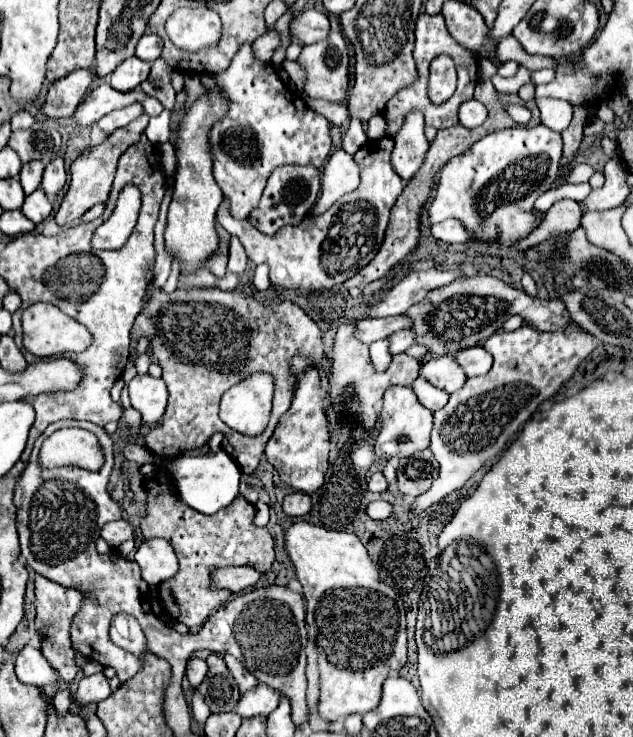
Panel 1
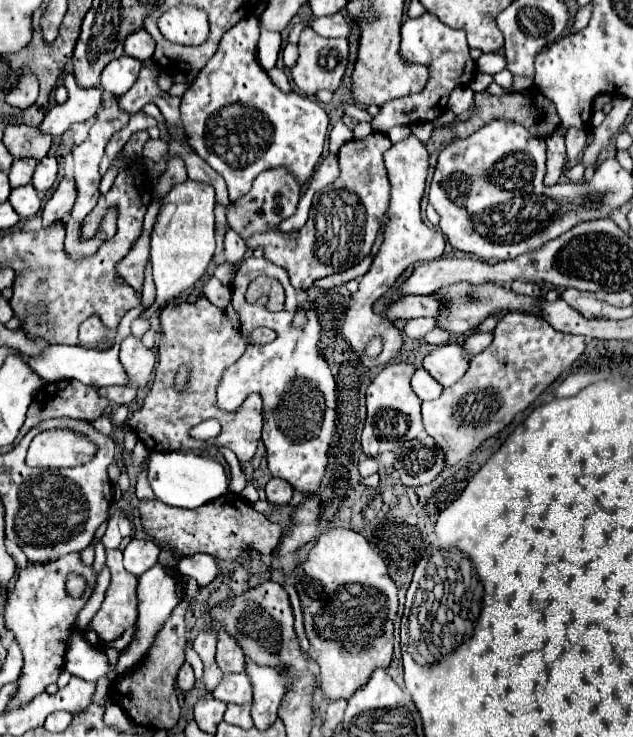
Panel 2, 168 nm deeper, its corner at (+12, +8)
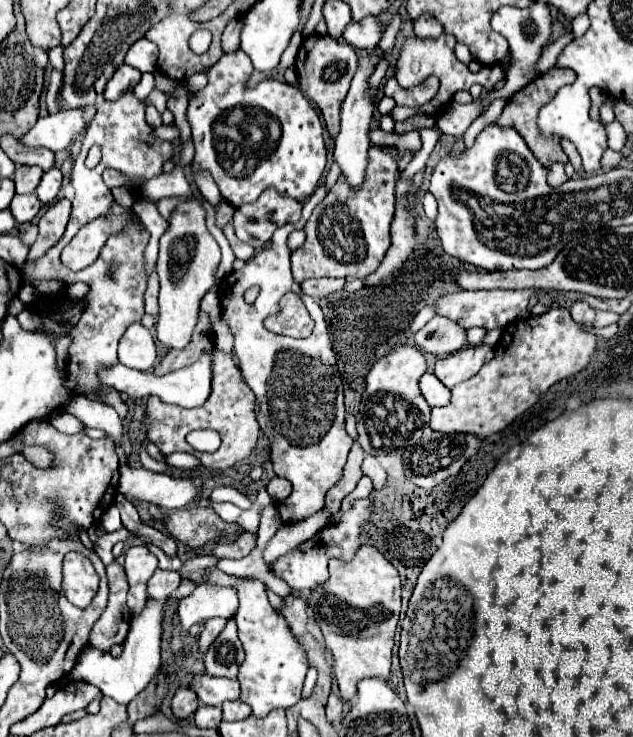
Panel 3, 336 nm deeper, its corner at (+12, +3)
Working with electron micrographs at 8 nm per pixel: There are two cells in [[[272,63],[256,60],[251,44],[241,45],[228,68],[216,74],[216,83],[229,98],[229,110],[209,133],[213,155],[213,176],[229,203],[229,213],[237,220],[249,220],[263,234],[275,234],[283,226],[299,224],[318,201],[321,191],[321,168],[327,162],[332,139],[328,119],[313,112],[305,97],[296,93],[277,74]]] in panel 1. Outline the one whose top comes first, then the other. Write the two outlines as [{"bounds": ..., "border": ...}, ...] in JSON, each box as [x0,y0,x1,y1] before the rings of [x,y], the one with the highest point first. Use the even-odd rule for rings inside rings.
[{"bounds":[209,44,332,220],"border":[[[243,44],[228,68],[216,74],[216,83],[229,98],[229,110],[209,133],[213,176],[237,220],[247,220],[258,207],[274,168],[296,164],[321,169],[331,152],[332,125],[323,114],[313,112],[277,71],[272,63],[256,60],[251,44]]]},{"bounds":[247,164,321,234],"border":[[[286,164],[270,173],[258,207],[247,218],[263,234],[275,234],[283,226],[299,224],[318,201],[321,191],[321,169],[309,165]]]}]

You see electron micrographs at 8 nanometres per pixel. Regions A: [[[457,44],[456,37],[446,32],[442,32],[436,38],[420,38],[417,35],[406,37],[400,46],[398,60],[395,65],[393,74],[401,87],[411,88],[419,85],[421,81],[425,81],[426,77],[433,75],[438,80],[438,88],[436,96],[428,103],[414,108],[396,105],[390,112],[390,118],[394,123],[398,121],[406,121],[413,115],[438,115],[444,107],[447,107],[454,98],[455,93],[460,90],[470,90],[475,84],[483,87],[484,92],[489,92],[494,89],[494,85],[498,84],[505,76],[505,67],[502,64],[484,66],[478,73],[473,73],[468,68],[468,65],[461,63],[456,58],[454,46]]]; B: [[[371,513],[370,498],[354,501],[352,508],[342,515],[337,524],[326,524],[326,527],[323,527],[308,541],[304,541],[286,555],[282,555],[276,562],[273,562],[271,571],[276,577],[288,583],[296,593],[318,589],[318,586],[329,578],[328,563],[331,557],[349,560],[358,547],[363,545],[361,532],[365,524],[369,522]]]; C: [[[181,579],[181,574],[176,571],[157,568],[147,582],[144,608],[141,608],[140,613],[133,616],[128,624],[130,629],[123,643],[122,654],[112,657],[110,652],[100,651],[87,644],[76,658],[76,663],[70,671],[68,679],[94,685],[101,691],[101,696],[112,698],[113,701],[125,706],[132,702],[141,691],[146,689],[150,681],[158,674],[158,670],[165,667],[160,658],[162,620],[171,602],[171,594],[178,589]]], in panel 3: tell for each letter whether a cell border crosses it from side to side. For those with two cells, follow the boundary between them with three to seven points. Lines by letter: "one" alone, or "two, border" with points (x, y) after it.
A: one
B: one
C: one

